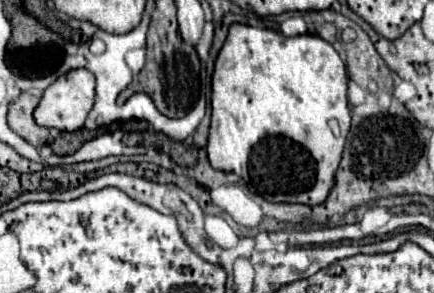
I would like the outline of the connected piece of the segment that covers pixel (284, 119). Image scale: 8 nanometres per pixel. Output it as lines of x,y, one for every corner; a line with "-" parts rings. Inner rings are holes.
231,24
229,28
229,36
223,44
223,48
217,54
215,60
215,70
213,70
213,80
211,80
211,108
213,108
213,116
211,116
211,130
209,130
209,144
207,144
207,156
209,162
215,170
221,172
235,172
239,174
245,184
249,186
251,192
261,194
265,200
269,202
293,202
293,204
307,204
307,206
315,206
325,202
329,190
335,184
335,170
341,162
341,152
343,152
343,144
351,126
351,112
349,112
349,104
347,104
347,70
345,70
345,62
341,60
339,52
325,42
319,36
311,36
311,34
303,34
303,36
281,36
277,30
267,30
267,28
253,28
253,26
245,26
245,24
-
329,118
337,118
339,126
341,126
341,134
335,136
329,128

